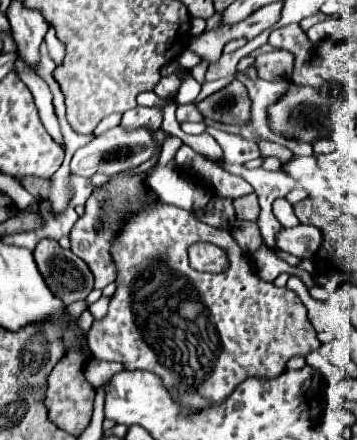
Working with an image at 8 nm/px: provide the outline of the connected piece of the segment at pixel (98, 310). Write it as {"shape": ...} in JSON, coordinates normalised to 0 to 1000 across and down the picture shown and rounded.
{"shape":[[[286,673],[286,677],[275,677],[263,691],[252,691],[246,700],[252,700],[252,709],[258,709],[258,718],[275,727],[275,723],[286,723],[291,714],[297,714],[297,705],[303,705],[303,686],[308,686],[308,677],[297,677],[297,673]]]}

